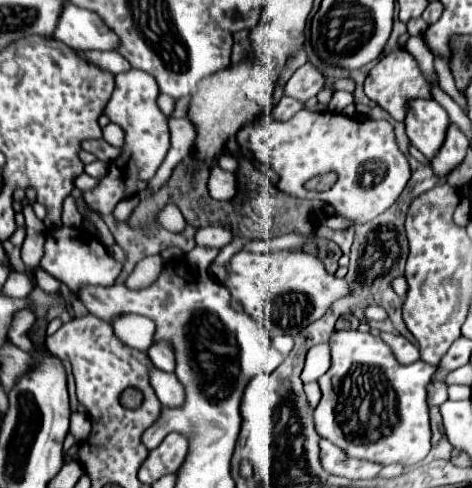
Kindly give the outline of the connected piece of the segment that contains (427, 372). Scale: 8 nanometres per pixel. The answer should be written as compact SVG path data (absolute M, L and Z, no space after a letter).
M340 330L330 336L332 366L318 380L322 400L314 410L316 432L340 446L350 458L380 464L418 464L430 452L430 418L426 388L436 366L414 362L402 366L380 336L358 330Z

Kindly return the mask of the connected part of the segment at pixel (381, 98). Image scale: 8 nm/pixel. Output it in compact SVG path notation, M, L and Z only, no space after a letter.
M398 50L398 52L384 56L370 70L370 74L364 82L364 92L368 94L368 98L372 98L376 104L380 104L394 120L400 120L400 122L404 122L406 104L410 98L430 98L430 86L424 80L424 76L420 74L416 60L406 50Z

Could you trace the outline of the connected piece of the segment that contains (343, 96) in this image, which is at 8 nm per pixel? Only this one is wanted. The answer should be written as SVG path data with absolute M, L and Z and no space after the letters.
M334 92L328 110L332 112L342 112L350 102L354 102L354 96L350 92Z

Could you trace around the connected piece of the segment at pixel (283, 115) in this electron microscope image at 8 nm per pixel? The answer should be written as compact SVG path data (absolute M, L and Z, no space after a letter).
M282 96L282 100L272 108L270 118L276 120L276 122L284 122L284 120L292 118L292 116L294 116L298 110L302 110L302 108L304 108L302 102L294 100L294 98L288 98L288 96Z

